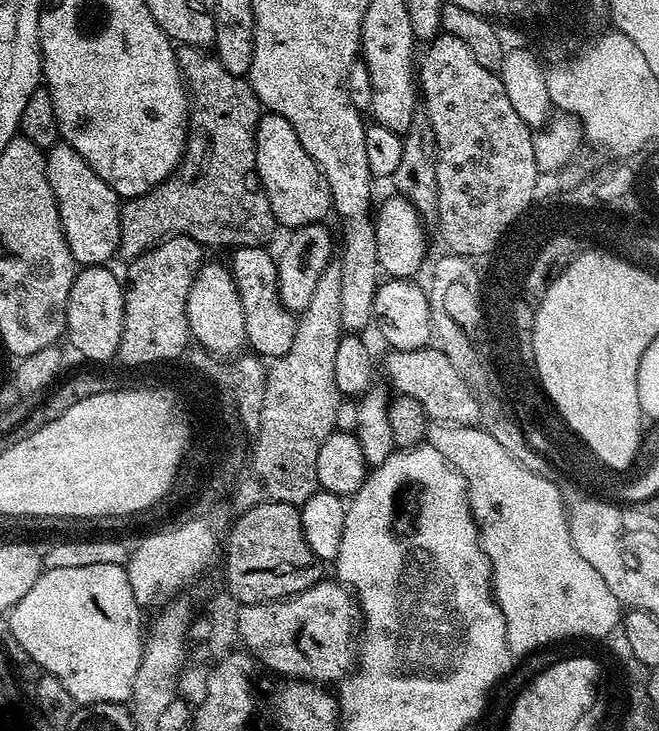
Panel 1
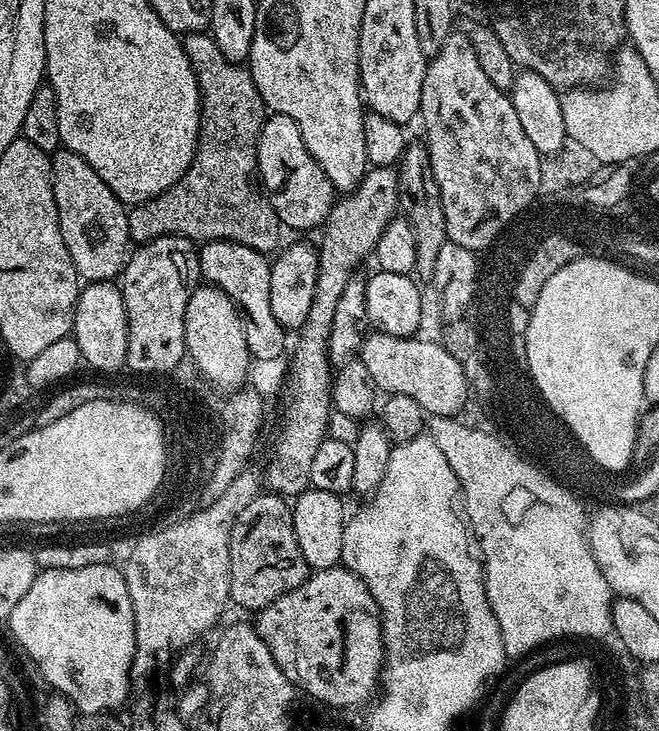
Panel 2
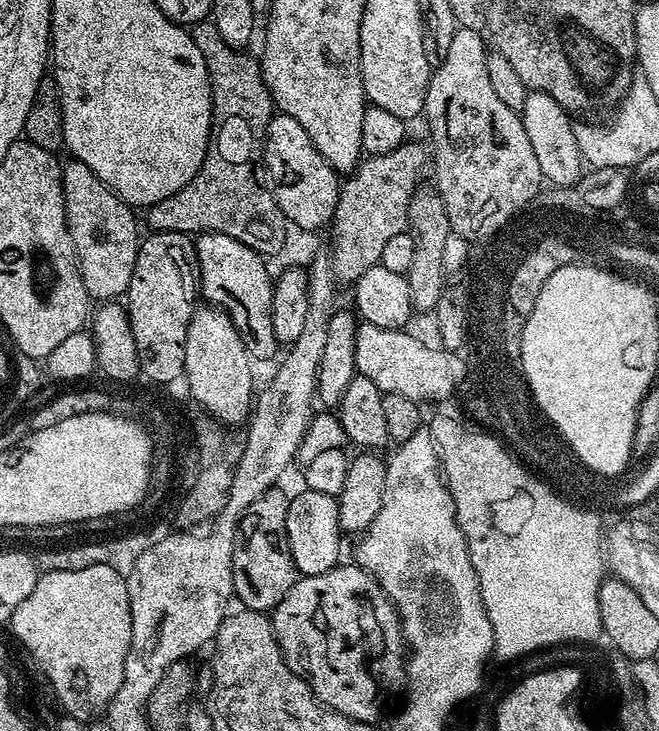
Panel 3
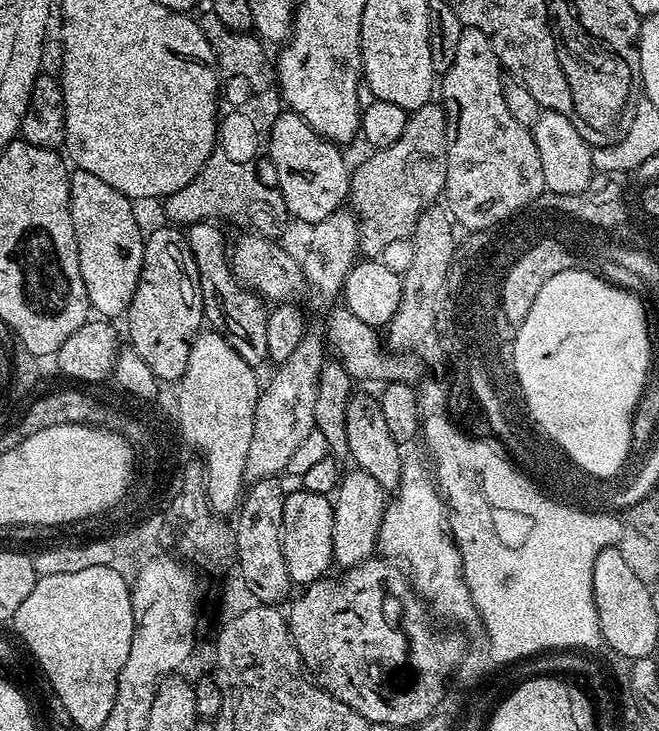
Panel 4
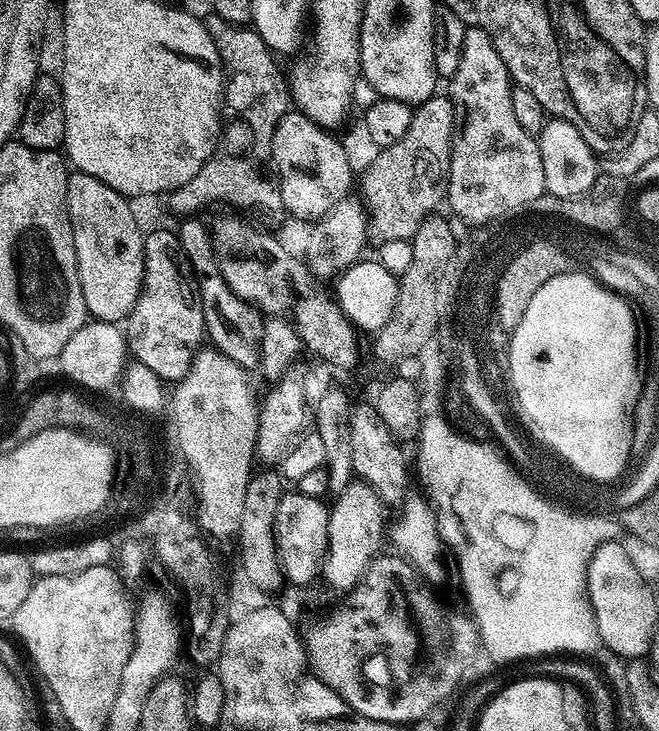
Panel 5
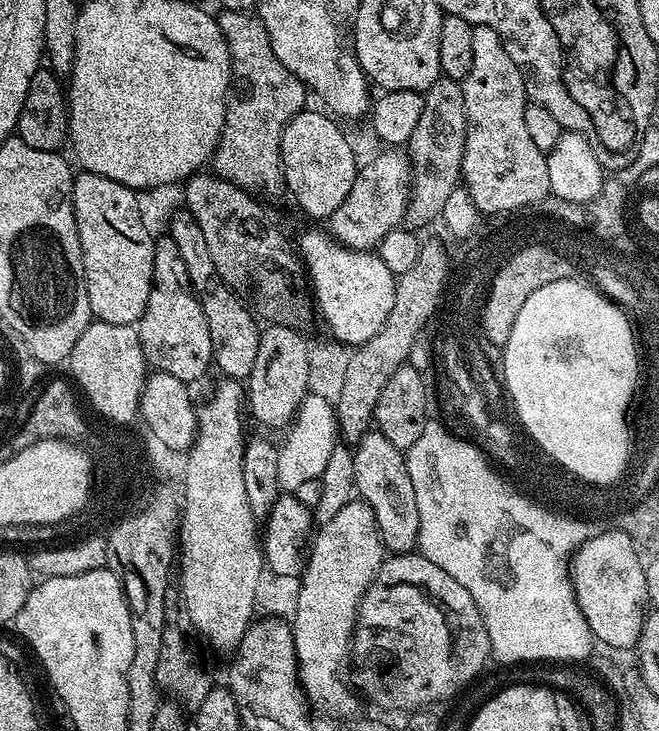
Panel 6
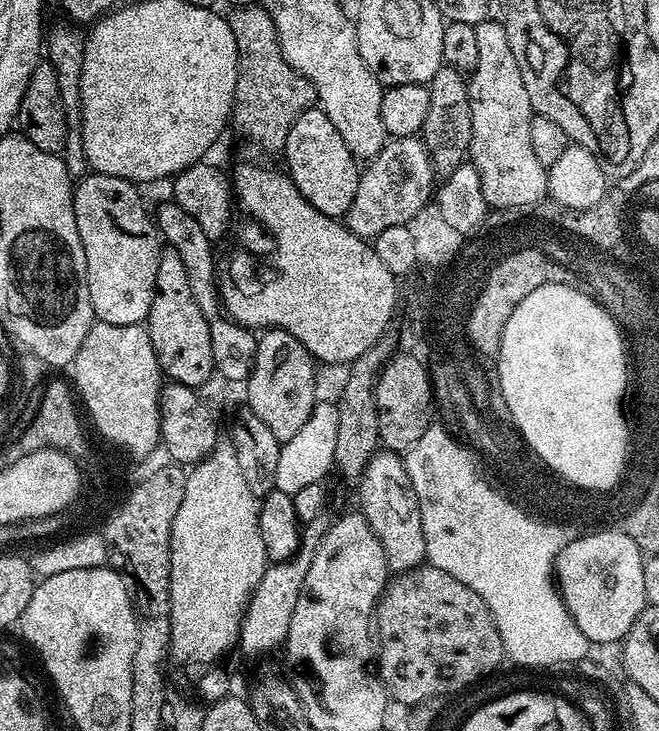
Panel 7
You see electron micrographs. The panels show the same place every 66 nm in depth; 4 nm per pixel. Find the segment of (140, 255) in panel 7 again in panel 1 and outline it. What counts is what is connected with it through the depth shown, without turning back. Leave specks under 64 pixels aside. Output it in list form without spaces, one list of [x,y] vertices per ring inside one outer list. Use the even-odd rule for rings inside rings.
[[[58,142],[47,149],[46,178],[50,182],[50,190],[54,190],[54,202],[58,206],[58,218],[62,222],[62,230],[66,242],[70,246],[70,254],[77,265],[107,265],[111,256],[117,255],[120,246],[120,209],[121,197],[74,150],[66,143]]]

